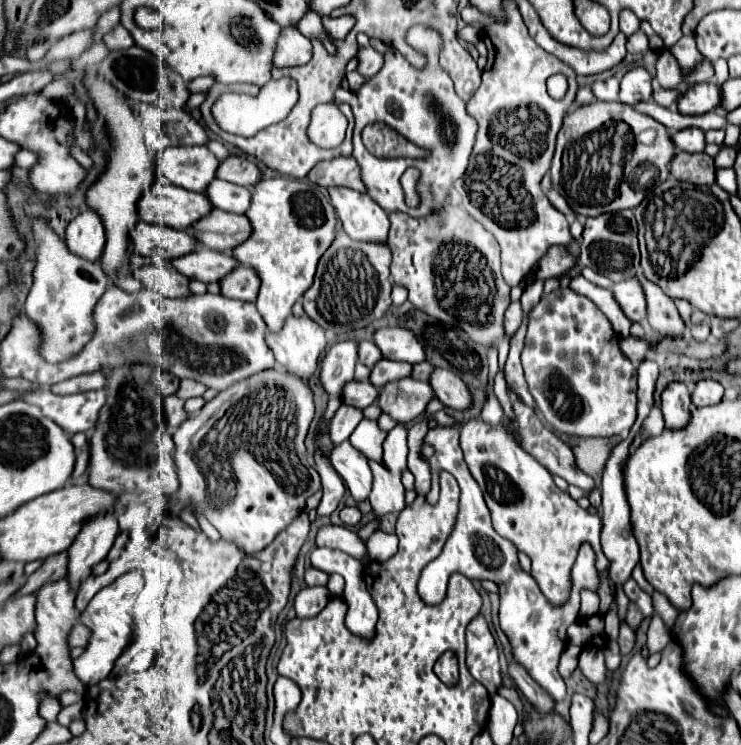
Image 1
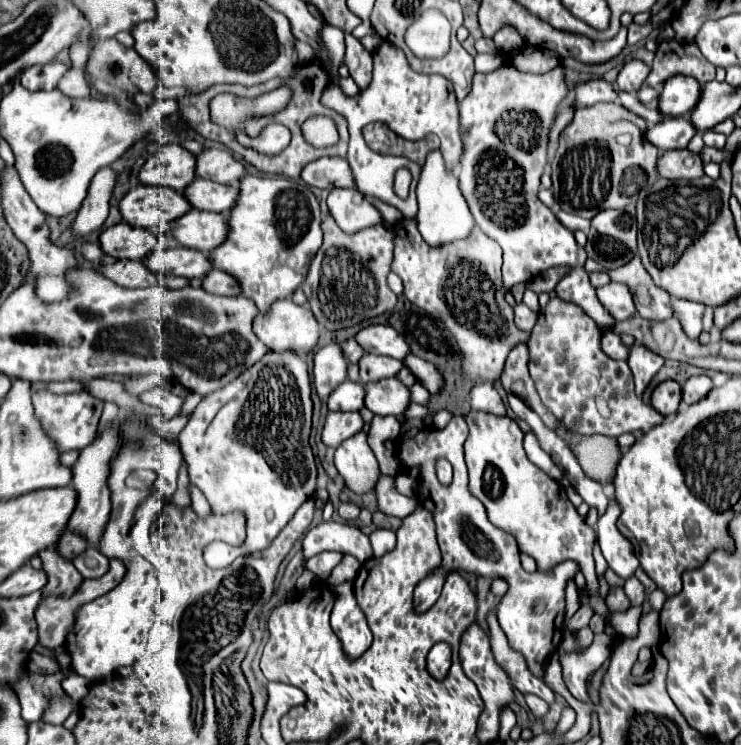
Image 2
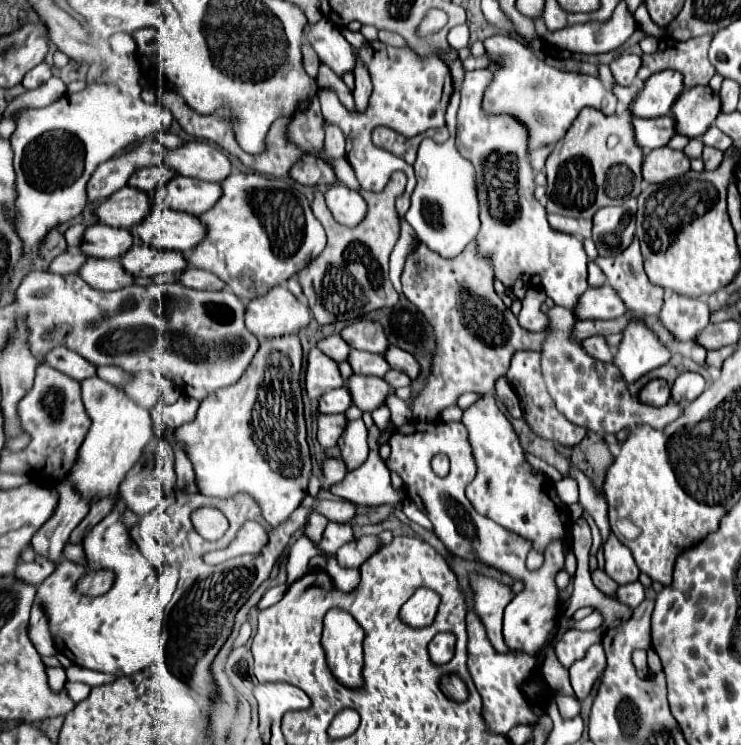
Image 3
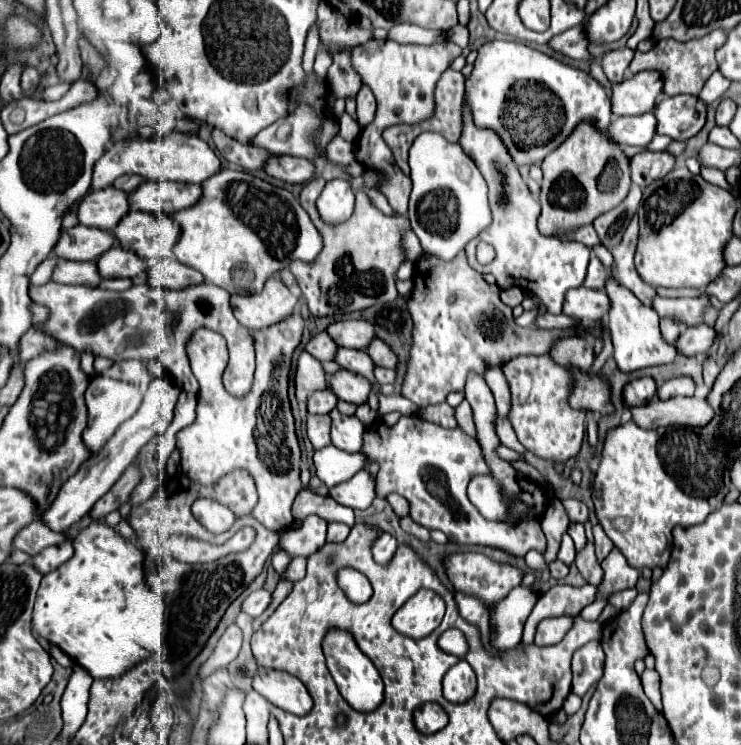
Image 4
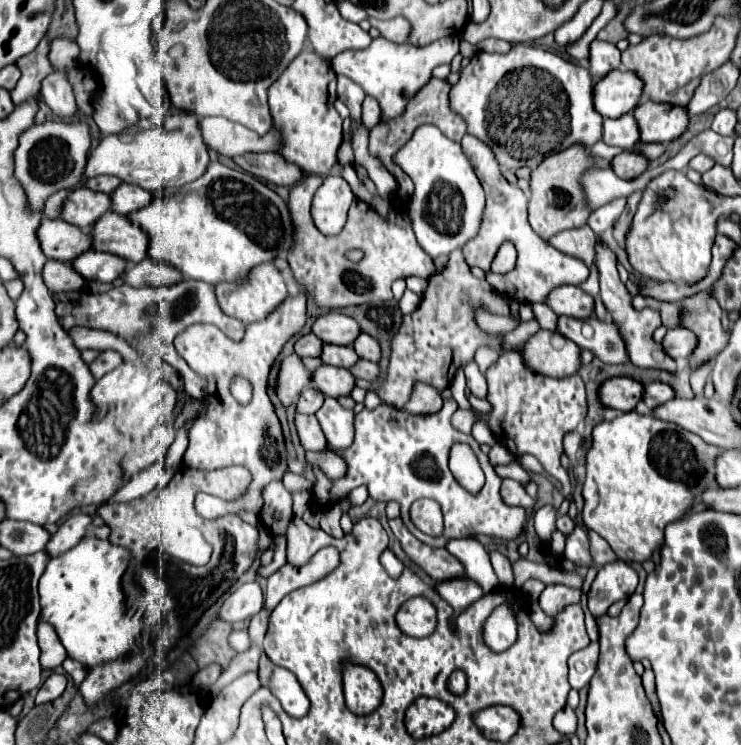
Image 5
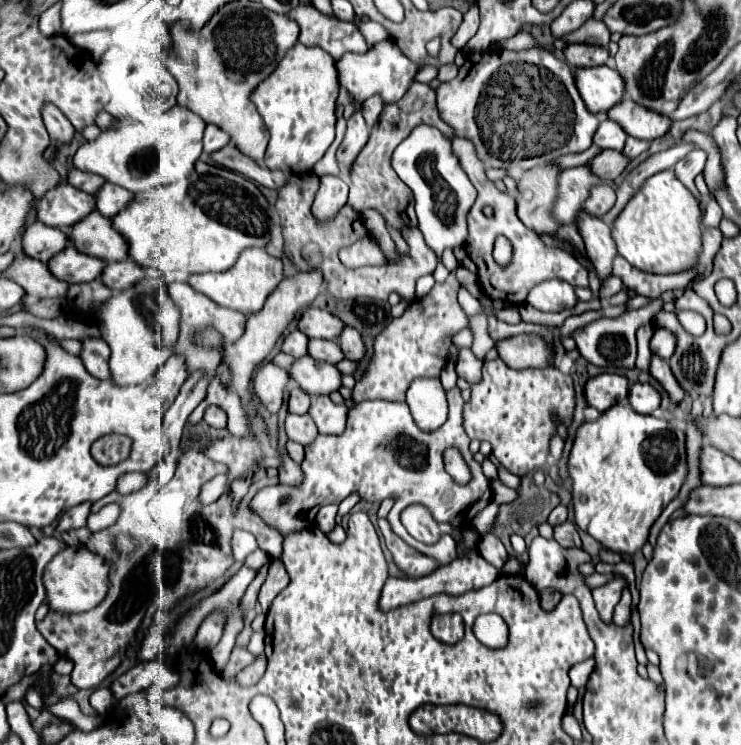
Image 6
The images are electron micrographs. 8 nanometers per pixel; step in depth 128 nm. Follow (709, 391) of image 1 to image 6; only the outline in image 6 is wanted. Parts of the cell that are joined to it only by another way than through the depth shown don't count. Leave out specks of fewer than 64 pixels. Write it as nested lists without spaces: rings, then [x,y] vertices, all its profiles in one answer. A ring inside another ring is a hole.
[[[632,384],[628,394],[630,406],[640,414],[650,414],[656,408],[660,408],[662,396],[652,384]]]

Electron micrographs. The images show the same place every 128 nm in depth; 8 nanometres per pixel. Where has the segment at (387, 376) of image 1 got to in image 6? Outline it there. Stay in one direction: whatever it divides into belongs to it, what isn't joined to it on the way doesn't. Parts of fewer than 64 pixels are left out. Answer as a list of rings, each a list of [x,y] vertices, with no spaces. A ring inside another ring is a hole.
[[[310,340],[308,354],[314,356],[314,360],[322,360],[322,362],[330,362],[330,364],[338,364],[338,360],[346,358],[342,348],[330,340]]]

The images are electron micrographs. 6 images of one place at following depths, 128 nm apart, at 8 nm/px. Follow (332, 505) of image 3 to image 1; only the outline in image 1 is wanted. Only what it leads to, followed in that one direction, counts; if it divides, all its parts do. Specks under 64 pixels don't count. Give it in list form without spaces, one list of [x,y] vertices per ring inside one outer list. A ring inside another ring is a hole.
[[[344,506],[344,508],[340,510],[340,518],[342,518],[344,524],[348,524],[348,526],[356,526],[356,524],[360,522],[362,514],[360,514],[360,510],[358,510],[356,506],[352,506],[352,508]]]

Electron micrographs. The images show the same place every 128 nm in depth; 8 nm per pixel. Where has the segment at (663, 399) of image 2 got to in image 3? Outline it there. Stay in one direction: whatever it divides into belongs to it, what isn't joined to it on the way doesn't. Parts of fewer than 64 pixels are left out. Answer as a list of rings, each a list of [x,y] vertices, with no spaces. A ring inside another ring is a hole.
[[[652,380],[644,386],[638,398],[650,406],[664,406],[670,402],[670,384],[666,380]]]

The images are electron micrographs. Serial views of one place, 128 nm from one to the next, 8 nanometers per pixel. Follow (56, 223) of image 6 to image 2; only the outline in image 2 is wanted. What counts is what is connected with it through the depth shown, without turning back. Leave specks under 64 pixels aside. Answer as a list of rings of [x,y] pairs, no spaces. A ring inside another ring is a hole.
[[[140,184],[130,190],[120,202],[122,220],[130,226],[168,232],[170,224],[192,210],[188,198],[166,186]]]

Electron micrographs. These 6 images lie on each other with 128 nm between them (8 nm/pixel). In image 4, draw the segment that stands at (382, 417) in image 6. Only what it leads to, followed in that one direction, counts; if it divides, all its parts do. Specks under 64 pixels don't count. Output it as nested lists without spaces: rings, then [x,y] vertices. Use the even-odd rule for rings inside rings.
[[[402,416],[392,428],[384,422],[376,422],[364,434],[362,452],[368,460],[378,460],[380,470],[376,476],[376,492],[384,498],[390,492],[402,494],[410,502],[410,518],[424,528],[442,530],[450,542],[456,544],[480,544],[498,548],[522,558],[532,548],[544,553],[544,560],[550,564],[550,558],[556,558],[560,548],[562,534],[570,526],[570,518],[558,498],[554,498],[540,522],[526,520],[528,508],[522,502],[510,502],[510,514],[520,516],[522,522],[518,526],[510,526],[506,522],[490,522],[486,520],[468,500],[466,486],[472,476],[488,472],[488,466],[482,458],[482,450],[474,438],[470,438],[460,428],[442,428],[438,424],[426,422],[420,416]],[[546,540],[548,546],[546,546]],[[546,546],[546,548],[544,548]],[[546,550],[546,552],[545,552]]]

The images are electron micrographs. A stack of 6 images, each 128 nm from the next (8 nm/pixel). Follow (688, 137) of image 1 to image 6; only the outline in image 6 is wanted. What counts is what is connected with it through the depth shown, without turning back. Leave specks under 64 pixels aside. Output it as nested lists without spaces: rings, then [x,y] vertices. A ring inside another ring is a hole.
[[[600,120],[600,126],[596,130],[596,136],[594,136],[594,144],[600,146],[600,148],[612,148],[612,150],[624,150],[626,146],[626,138],[628,134],[620,128],[620,124],[616,124],[614,120]]]

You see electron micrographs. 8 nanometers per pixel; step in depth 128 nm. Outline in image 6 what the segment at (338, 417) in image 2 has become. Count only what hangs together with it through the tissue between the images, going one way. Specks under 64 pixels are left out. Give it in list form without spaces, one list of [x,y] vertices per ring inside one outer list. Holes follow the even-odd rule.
[[[288,414],[286,418],[286,434],[290,440],[300,442],[302,446],[312,444],[312,440],[316,440],[318,432],[316,432],[316,424],[312,424],[312,418],[308,414]]]

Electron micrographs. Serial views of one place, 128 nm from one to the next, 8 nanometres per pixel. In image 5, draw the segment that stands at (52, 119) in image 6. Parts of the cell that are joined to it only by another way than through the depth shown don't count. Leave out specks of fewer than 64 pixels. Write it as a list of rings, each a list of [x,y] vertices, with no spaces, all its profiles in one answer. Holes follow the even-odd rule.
[[[52,72],[42,80],[44,102],[62,118],[72,118],[76,114],[76,100],[72,96],[72,84],[68,84],[66,72]]]

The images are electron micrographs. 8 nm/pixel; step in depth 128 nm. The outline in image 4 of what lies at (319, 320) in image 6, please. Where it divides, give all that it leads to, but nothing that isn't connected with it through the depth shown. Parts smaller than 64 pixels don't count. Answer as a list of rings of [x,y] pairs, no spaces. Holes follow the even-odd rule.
[[[340,320],[330,324],[326,332],[338,346],[356,350],[366,350],[368,344],[376,338],[376,334],[372,332],[372,324],[368,324],[368,320]]]

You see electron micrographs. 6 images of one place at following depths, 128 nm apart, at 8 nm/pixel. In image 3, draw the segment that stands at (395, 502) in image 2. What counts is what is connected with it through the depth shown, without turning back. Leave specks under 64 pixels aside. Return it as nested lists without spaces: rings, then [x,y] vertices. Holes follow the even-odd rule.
[[[404,500],[402,502],[402,512],[412,520],[412,522],[416,522],[416,524],[420,524],[422,528],[426,528],[426,530],[432,530],[432,524],[430,524],[430,520],[416,508],[416,504],[412,502],[412,500]]]

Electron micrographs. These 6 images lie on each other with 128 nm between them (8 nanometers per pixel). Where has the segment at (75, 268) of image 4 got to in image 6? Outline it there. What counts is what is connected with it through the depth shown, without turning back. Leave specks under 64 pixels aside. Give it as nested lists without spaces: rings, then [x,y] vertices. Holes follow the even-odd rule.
[[[16,258],[4,276],[18,282],[32,298],[64,298],[70,288],[68,282],[56,280],[56,276],[48,272],[46,262],[32,258]]]

